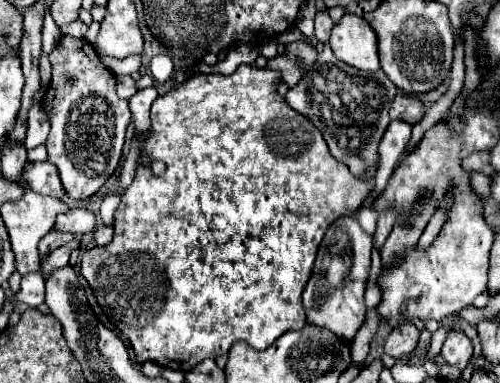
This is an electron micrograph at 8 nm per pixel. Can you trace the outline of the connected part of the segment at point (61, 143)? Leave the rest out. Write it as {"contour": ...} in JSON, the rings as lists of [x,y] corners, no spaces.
{"contour":[[[63,35],[49,57],[53,77],[41,99],[51,123],[45,147],[49,161],[59,169],[67,195],[71,199],[89,199],[119,165],[131,111],[115,91],[115,75],[99,63],[95,47],[85,39]]]}

